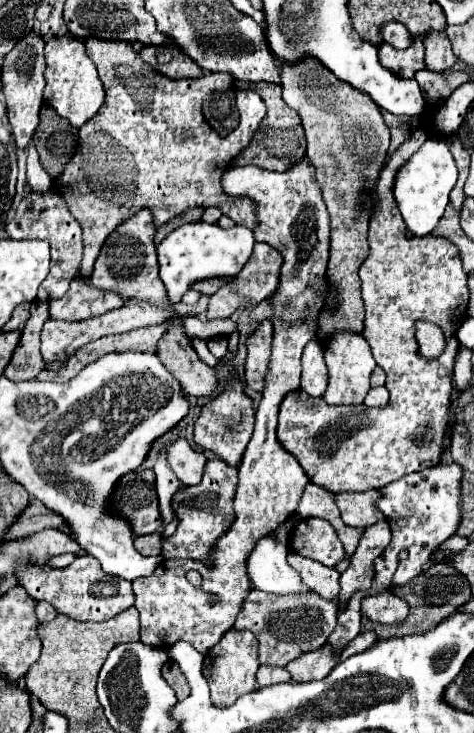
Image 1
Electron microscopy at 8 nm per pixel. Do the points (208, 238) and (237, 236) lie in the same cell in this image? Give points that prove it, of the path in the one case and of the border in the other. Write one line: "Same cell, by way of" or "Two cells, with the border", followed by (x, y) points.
Same cell, by way of (226, 243)

